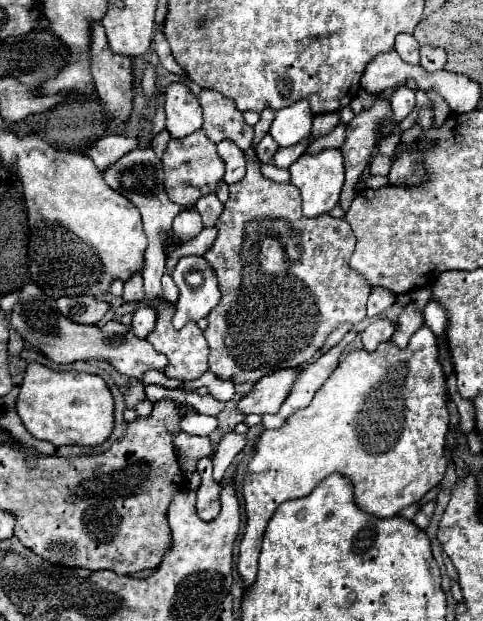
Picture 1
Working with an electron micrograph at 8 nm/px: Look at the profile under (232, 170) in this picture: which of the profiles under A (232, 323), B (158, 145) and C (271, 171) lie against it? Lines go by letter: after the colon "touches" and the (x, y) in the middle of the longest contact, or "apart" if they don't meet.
A: touches (242, 177)
B: apart
C: apart

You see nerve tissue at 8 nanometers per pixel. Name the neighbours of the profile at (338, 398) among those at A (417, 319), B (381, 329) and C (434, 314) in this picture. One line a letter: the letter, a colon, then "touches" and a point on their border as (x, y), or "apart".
A: touches (409, 339)
B: touches (377, 347)
C: touches (430, 329)

